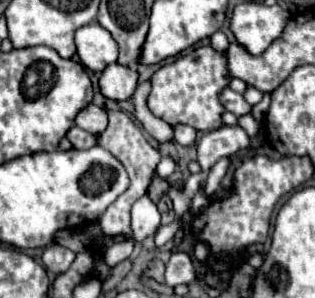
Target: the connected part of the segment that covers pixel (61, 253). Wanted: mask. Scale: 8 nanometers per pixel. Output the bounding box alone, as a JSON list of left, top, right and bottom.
[43,244,75,274]

